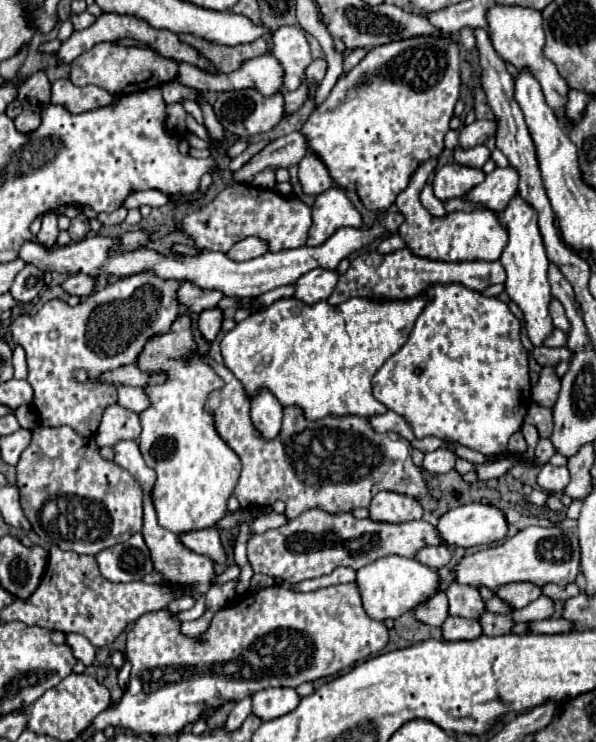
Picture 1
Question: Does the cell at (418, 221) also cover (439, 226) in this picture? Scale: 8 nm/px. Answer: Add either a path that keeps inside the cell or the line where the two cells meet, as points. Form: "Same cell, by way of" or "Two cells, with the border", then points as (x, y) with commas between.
Same cell, by way of (426, 224), (430, 228)

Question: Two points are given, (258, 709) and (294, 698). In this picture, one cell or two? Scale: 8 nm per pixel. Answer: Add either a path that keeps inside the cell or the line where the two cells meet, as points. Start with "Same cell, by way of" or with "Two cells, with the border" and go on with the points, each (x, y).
Same cell, by way of (265, 713)

